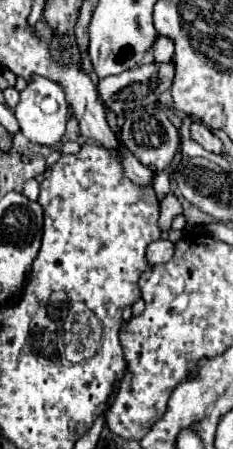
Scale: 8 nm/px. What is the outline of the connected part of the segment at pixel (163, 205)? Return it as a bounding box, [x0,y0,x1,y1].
[158,193,183,231]

